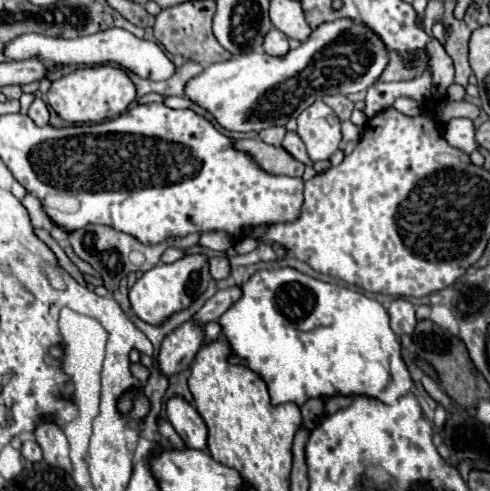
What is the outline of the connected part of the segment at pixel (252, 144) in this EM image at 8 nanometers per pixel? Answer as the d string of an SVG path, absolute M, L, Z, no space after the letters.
M245 138L245 140L237 140L235 148L249 152L253 160L271 174L303 176L305 172L305 164L295 160L283 146L271 146L271 144L263 144L263 140L257 140L257 138L253 140Z

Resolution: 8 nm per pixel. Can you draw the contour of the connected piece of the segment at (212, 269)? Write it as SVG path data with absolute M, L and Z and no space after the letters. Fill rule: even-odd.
M209 258L209 274L213 280L223 280L229 276L229 260L223 258Z

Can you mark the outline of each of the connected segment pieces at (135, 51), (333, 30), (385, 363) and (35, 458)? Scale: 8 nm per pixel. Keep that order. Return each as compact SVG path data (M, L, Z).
M109 28L91 36L81 36L75 40L65 40L65 38L49 38L49 36L39 36L39 34L27 34L15 38L11 44L7 44L7 52L3 52L7 60L23 60L23 58L39 58L43 62L51 64L75 64L75 66L95 66L95 64L105 64L105 62L115 62L125 70L135 72L141 78L149 80L167 80L175 72L175 64L169 62L169 58L163 54L163 50L149 40L135 38L131 32L121 30L121 28Z
M337 18L333 22L319 24L311 36L297 48L291 48L285 56L271 56L267 52L249 52L235 56L227 62L207 66L199 76L191 78L185 88L185 96L209 110L217 122L231 132L259 132L267 126L285 126L291 116L299 116L309 108L317 96L331 94L355 94L373 86L389 64L389 48L383 44L379 34L361 22L351 18Z
M293 268L259 270L243 286L243 296L221 318L223 338L229 340L233 358L259 372L269 386L271 404L279 406L293 402L299 408L309 398L333 396L367 396L369 390L379 390L377 400L391 402L411 392L415 380L401 354L401 342L389 326L389 312L373 298L361 292L351 292L345 286L327 284L301 274Z
M29 440L29 442L23 442L23 448L21 448L21 454L27 462L39 462L41 460L41 448L37 442Z

